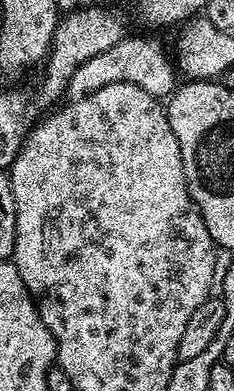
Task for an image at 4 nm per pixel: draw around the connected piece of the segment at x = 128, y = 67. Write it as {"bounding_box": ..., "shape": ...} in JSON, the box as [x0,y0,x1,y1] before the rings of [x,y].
{"bounding_box":[66,37,177,99],"shape":[[[124,37],[113,49],[105,49],[105,53],[97,53],[97,57],[89,57],[85,65],[81,65],[67,82],[66,94],[71,99],[80,99],[115,82],[131,82],[156,97],[170,96],[177,86],[177,67],[172,56],[155,39],[131,39]]]}

